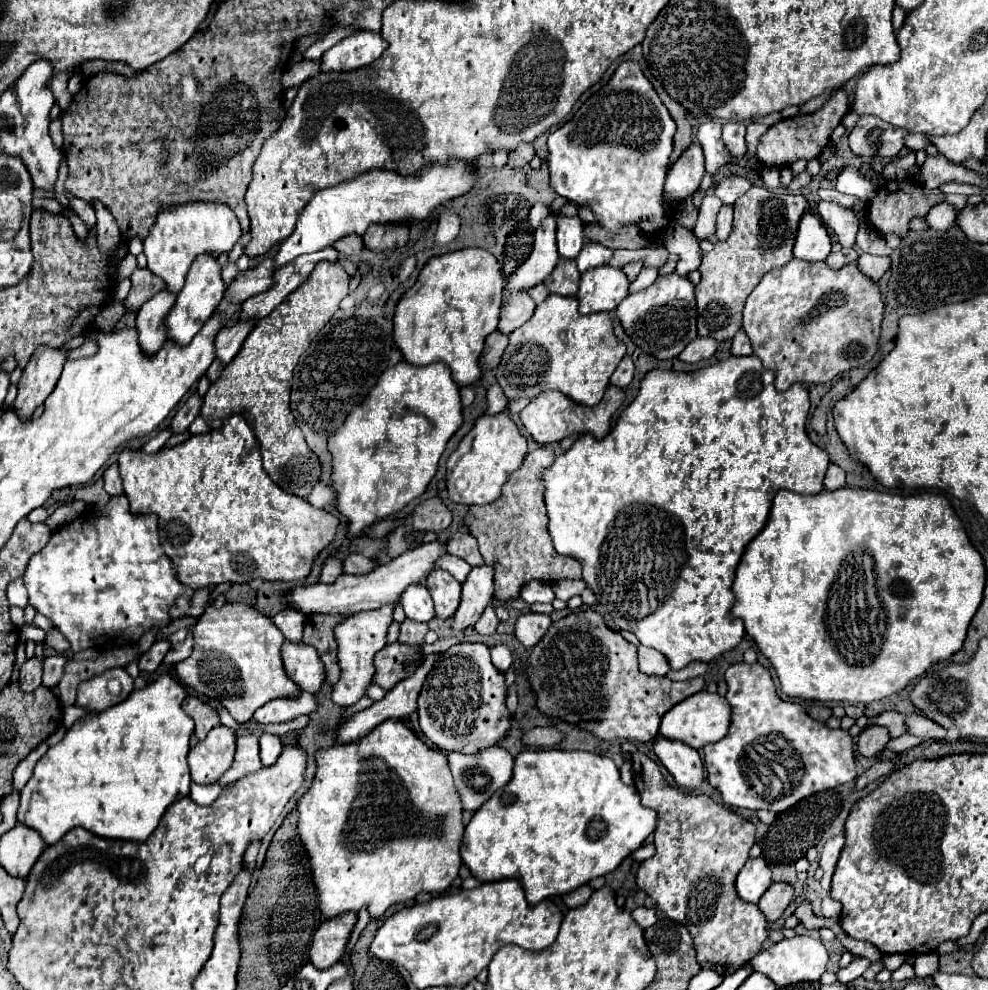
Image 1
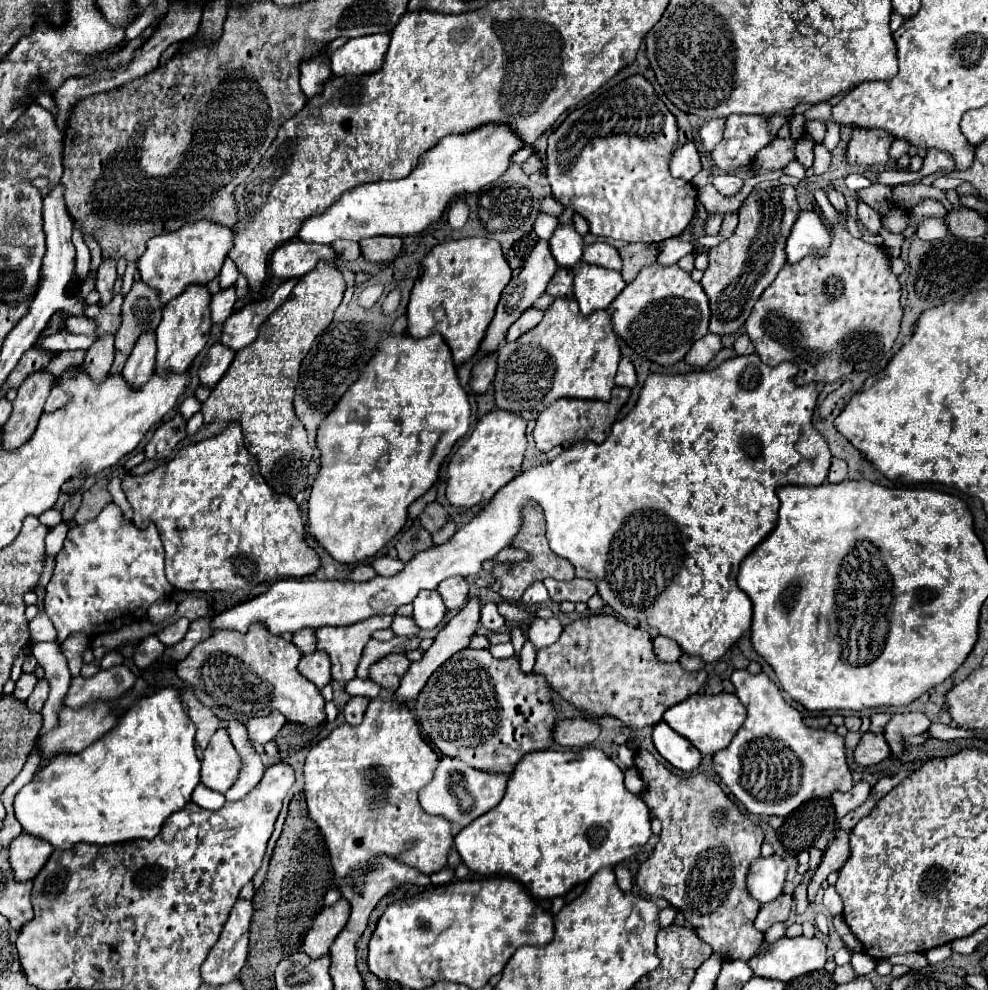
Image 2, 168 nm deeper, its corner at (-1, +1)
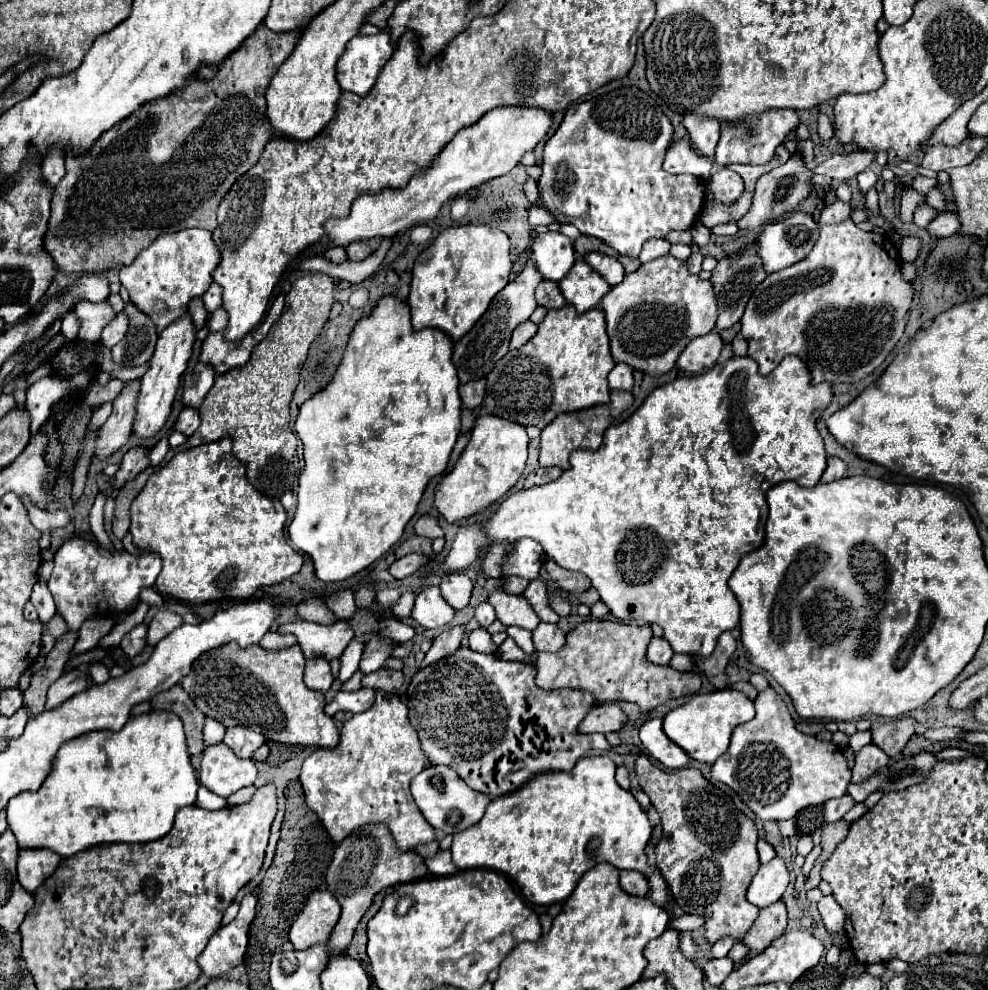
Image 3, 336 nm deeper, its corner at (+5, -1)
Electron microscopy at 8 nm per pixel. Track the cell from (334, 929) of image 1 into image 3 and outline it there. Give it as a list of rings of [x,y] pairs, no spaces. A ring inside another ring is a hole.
[[[316,891],[290,927],[290,943],[302,951],[310,945],[324,945],[338,923],[340,903],[330,891]]]

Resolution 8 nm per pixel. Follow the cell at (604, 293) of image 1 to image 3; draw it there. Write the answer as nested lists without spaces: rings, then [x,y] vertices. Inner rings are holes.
[[[582,259],[574,263],[570,273],[558,285],[566,301],[574,305],[578,313],[586,313],[598,307],[602,297],[610,291],[608,281]]]

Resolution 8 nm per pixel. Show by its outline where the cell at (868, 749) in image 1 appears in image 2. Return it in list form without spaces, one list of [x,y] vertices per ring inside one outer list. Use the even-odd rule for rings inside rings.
[[[864,733],[862,741],[858,743],[858,747],[854,751],[854,761],[860,767],[870,767],[870,765],[878,765],[886,757],[890,757],[890,747],[888,747],[884,735]]]

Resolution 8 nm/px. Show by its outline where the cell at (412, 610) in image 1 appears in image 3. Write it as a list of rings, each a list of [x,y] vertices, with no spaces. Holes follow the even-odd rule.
[[[428,587],[416,595],[412,619],[422,629],[438,629],[450,623],[454,617],[454,609],[442,599],[438,587]]]

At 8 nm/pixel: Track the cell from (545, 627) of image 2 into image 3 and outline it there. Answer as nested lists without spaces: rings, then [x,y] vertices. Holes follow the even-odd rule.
[[[540,623],[532,635],[536,651],[558,651],[566,639],[566,633],[554,623]]]

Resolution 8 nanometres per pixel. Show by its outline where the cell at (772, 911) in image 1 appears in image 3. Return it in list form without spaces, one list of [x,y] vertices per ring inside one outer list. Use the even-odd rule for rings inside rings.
[[[782,901],[760,909],[758,919],[754,921],[754,925],[750,927],[750,931],[742,941],[754,951],[750,953],[750,957],[764,951],[776,937],[780,937],[786,929],[786,921],[788,921],[788,915],[786,915],[786,905]]]

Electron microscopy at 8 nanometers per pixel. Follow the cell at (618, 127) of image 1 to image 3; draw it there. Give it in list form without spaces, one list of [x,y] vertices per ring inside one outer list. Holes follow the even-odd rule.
[[[622,87],[622,89],[616,89],[616,91],[610,91],[606,95],[600,95],[600,97],[594,97],[590,101],[584,101],[584,103],[578,103],[578,105],[572,105],[568,107],[558,131],[546,141],[546,147],[544,147],[544,159],[542,159],[542,175],[538,179],[538,185],[540,185],[540,199],[542,199],[542,205],[554,215],[554,219],[558,223],[572,223],[582,235],[592,235],[592,237],[598,237],[602,239],[604,243],[608,243],[610,247],[614,247],[620,255],[628,255],[628,257],[638,257],[640,255],[640,249],[642,245],[650,239],[650,237],[666,237],[670,231],[684,231],[684,229],[690,229],[692,223],[696,221],[696,215],[700,213],[702,209],[702,201],[704,201],[704,193],[706,193],[706,187],[704,187],[704,181],[694,177],[694,175],[670,175],[666,171],[662,171],[662,161],[664,161],[664,153],[672,141],[672,123],[670,119],[662,113],[662,109],[656,105],[656,101],[646,95],[644,91],[640,91],[638,87]]]

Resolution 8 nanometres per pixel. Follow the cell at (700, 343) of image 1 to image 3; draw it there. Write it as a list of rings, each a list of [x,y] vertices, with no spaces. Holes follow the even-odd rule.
[[[708,333],[704,337],[698,337],[688,343],[688,347],[678,357],[678,367],[684,373],[702,373],[704,369],[710,369],[722,349],[722,339],[718,333]]]

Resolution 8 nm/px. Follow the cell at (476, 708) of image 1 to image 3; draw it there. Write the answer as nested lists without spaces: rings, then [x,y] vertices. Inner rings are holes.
[[[460,647],[454,655],[440,659],[438,663],[420,669],[410,685],[408,685],[408,709],[410,709],[410,723],[416,729],[422,749],[426,753],[426,757],[430,759],[430,763],[438,765],[450,765],[472,789],[486,793],[490,799],[496,799],[504,793],[510,793],[514,789],[518,789],[522,783],[526,783],[532,775],[542,773],[542,771],[570,771],[574,767],[574,763],[586,755],[586,751],[590,749],[602,749],[602,751],[610,751],[612,745],[606,741],[604,735],[576,735],[576,727],[578,723],[584,719],[584,715],[594,707],[594,697],[590,693],[578,691],[578,689],[554,689],[554,691],[546,691],[546,689],[538,689],[538,685],[534,683],[536,677],[536,669],[530,663],[520,663],[520,661],[502,661],[496,655],[484,655],[484,653],[476,653],[468,647]]]

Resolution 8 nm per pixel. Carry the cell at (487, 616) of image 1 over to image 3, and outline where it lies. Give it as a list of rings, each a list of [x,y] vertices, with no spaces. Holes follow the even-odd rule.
[[[480,603],[480,605],[476,607],[476,621],[480,623],[480,627],[488,629],[488,625],[490,625],[494,619],[496,619],[496,615],[494,615],[494,607],[492,607],[490,603]]]

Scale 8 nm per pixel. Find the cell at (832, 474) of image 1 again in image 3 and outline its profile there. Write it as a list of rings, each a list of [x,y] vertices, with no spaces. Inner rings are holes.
[[[828,457],[828,467],[822,475],[822,483],[832,483],[832,481],[838,481],[844,477],[844,471],[846,471],[846,463],[838,457]]]

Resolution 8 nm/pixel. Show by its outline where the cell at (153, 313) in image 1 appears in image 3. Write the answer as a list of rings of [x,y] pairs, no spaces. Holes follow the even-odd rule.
[[[132,379],[124,383],[124,389],[112,403],[114,405],[112,415],[98,431],[96,451],[94,451],[98,457],[112,455],[116,449],[120,449],[128,441],[132,433],[138,393],[140,393],[140,379]]]

